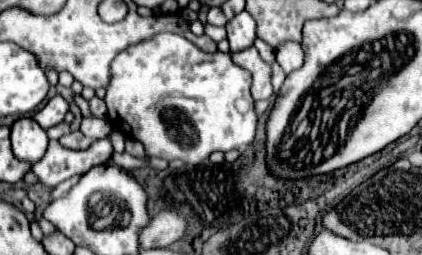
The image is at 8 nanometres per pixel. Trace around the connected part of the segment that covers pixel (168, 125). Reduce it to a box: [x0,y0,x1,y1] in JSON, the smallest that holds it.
[106,33,258,165]

